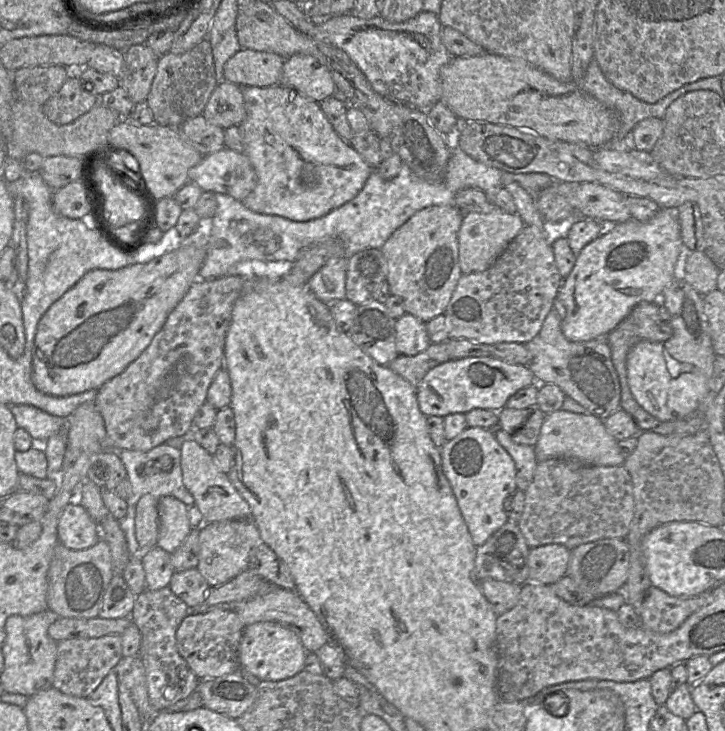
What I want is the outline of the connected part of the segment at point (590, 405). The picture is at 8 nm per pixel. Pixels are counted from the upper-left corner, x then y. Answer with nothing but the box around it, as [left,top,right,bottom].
[524,300,620,421]

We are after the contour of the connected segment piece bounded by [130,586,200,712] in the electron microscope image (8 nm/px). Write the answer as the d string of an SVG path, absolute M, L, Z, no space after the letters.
M169 588L159 590L145 589L136 596L130 618L141 633L139 657L141 658L147 678L150 704L156 712L167 710L180 700L192 694L200 681L179 654L176 645L177 628L190 612L190 608Z

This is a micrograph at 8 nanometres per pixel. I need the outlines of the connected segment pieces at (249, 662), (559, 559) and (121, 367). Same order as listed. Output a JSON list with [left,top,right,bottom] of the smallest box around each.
[[239,622,307,681],[528,544,571,584],[31,246,206,397]]

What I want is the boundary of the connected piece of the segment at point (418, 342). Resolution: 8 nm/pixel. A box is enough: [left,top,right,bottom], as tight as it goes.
[395,314,431,356]

